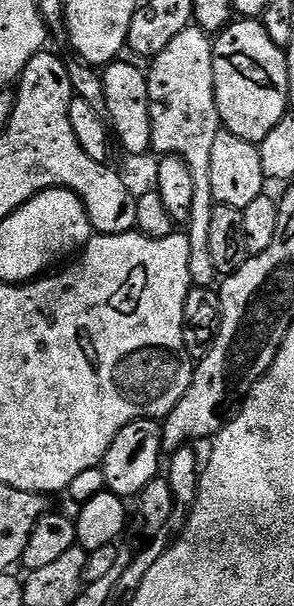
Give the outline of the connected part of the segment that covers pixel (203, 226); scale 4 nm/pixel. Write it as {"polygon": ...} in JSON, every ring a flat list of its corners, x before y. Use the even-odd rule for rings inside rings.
{"polygon":[[190,27,176,36,166,46,166,51,151,58,147,70,151,152,180,157,186,167,190,167,190,175,194,175,194,207,192,219,186,226,190,243,190,279,193,286,205,287,215,286,218,281,214,262,210,259,210,215,214,208,210,191,210,150,214,148,214,138,222,132,222,126,214,91,212,42,213,38,203,29]]}

